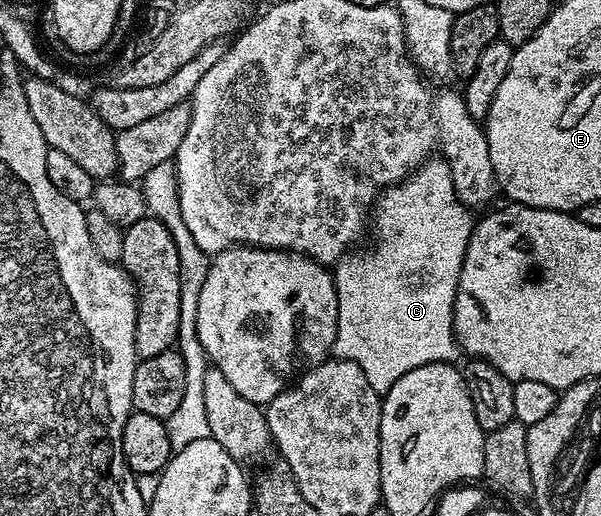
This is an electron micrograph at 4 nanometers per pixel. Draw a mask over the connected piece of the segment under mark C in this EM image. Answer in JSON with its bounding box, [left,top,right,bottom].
[333,157,476,392]

